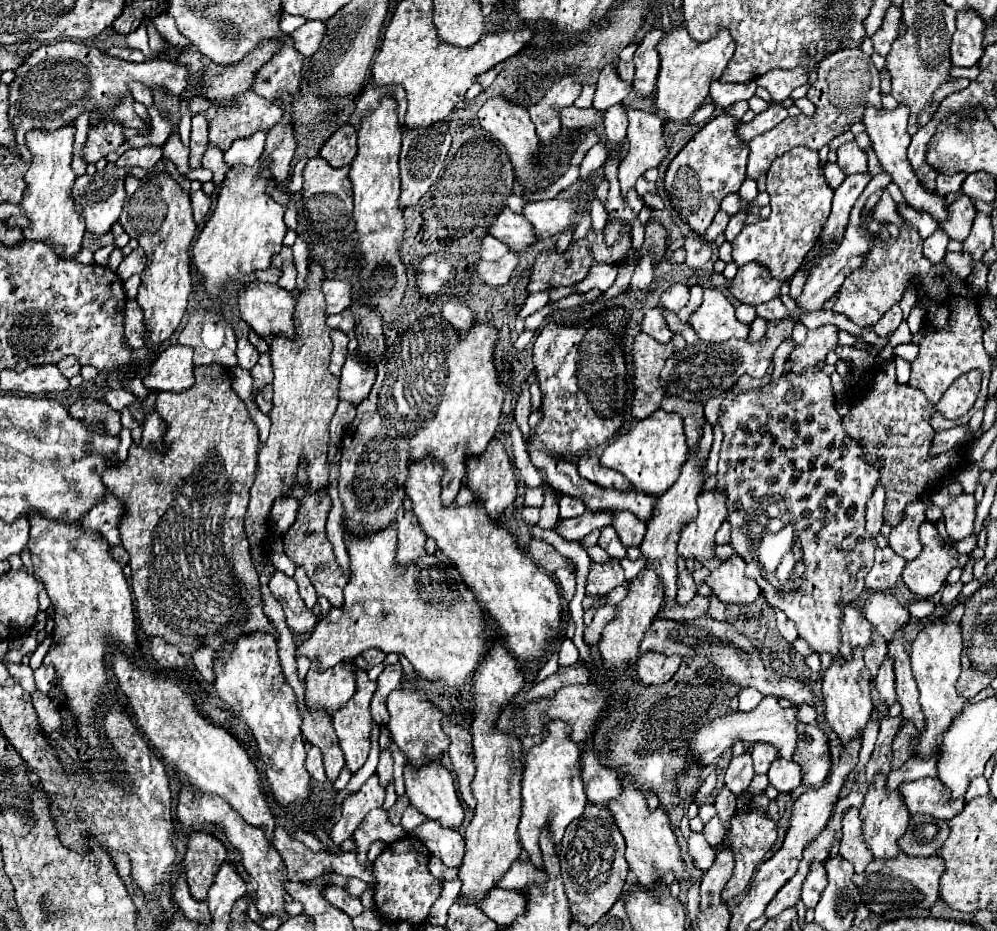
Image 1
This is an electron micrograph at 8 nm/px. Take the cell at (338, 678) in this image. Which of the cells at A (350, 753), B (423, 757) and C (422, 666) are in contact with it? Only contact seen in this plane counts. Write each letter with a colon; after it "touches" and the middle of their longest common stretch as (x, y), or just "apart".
A: touches (352, 695)
B: apart
C: touches (330, 667)

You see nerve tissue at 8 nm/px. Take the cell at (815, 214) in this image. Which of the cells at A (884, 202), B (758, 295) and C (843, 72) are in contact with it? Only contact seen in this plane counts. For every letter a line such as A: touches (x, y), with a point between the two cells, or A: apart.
A: apart
B: touches (763, 267)
C: touches (789, 150)

